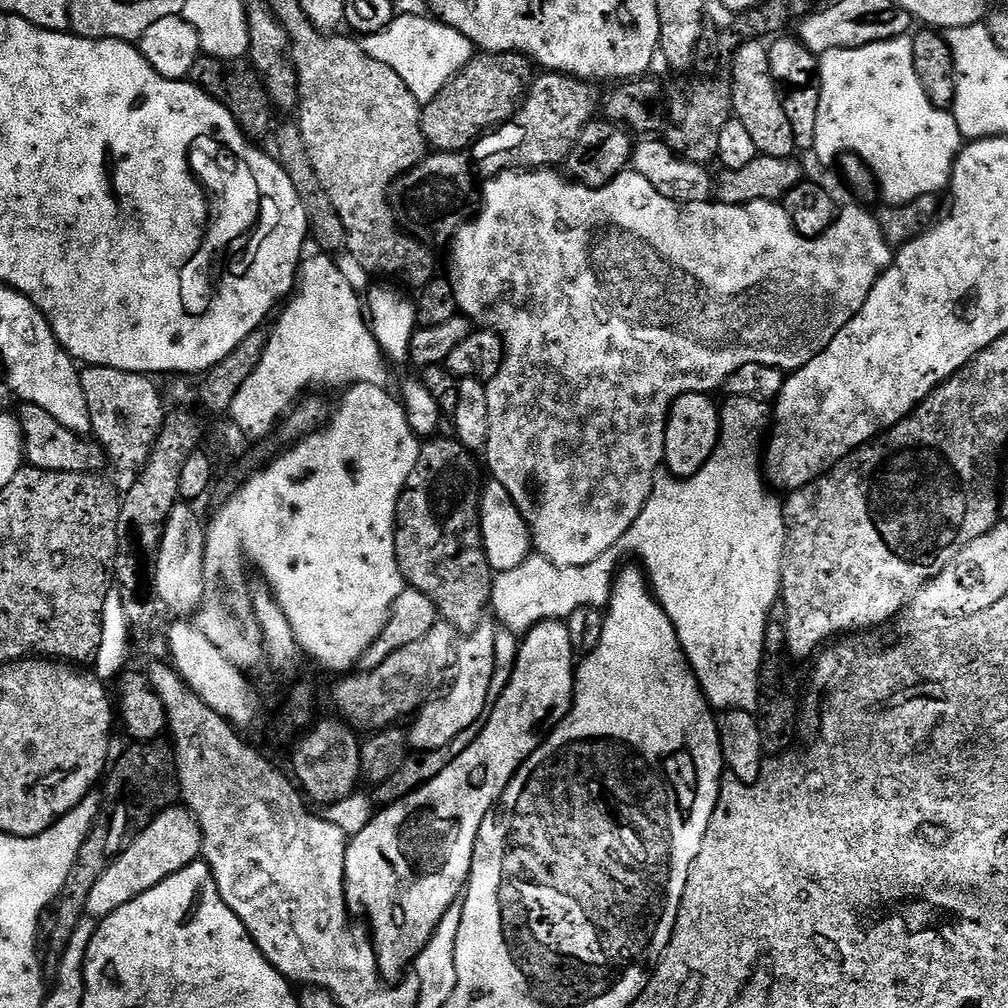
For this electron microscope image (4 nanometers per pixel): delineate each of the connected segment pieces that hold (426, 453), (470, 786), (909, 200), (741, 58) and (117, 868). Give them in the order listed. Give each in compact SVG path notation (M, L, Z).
M455 438L440 439L421 447L416 469L400 496L400 509L396 511L396 557L405 585L426 594L426 598L434 602L443 623L451 624L457 633L467 634L478 630L480 623L489 615L492 603L494 573L486 558L480 529L482 479L473 453Z
M547 620L542 624L531 628L528 633L519 641L520 652L517 654L517 664L513 670L513 676L510 678L509 686L505 693L502 694L501 700L498 701L495 707L487 715L486 723L479 731L479 736L472 745L458 755L437 777L427 781L416 791L404 796L395 804L389 804L377 811L373 815L372 821L368 823L357 836L351 837L348 842L348 853L346 854L346 874L344 875L344 889L348 895L349 905L364 908L364 912L368 915L368 920L372 923L370 927L370 935L372 937L372 949L376 952L376 961L380 967L380 974L388 982L399 982L404 979L406 973L415 965L416 960L422 954L424 947L430 942L430 938L436 932L438 922L442 922L444 915L450 910L450 906L454 906L465 891L468 883L468 875L472 873L472 859L474 858L474 846L478 838L478 830L482 826L482 822L488 817L488 813L496 807L504 791L507 790L509 782L516 777L516 772L524 765L524 761L540 747L542 743L542 732L540 736L540 727L543 724L547 726L555 726L568 715L568 711L572 709L572 698L576 694L576 670L578 667L577 661L572 661L574 657L574 649L570 642L570 630L567 623L563 620Z
M911 35L886 40L883 44L867 44L861 48L839 48L823 53L818 60L818 126L814 126L814 156L824 164L834 165L841 157L854 155L875 177L889 205L908 206L949 187L952 167L962 147L956 120L948 110L941 110L926 98L922 82L914 70L914 46Z
M748 38L732 60L732 111L735 119L750 133L757 153L770 158L789 159L797 155L794 130L784 113L781 89L770 70L769 45L760 38Z
M184 806L167 808L155 816L146 830L133 838L128 847L112 861L106 874L94 882L94 890L90 890L88 899L87 915L103 918L114 914L114 910L126 906L126 902L138 898L146 890L158 886L158 882L178 874L178 870L201 859L203 851L204 839L195 816Z

